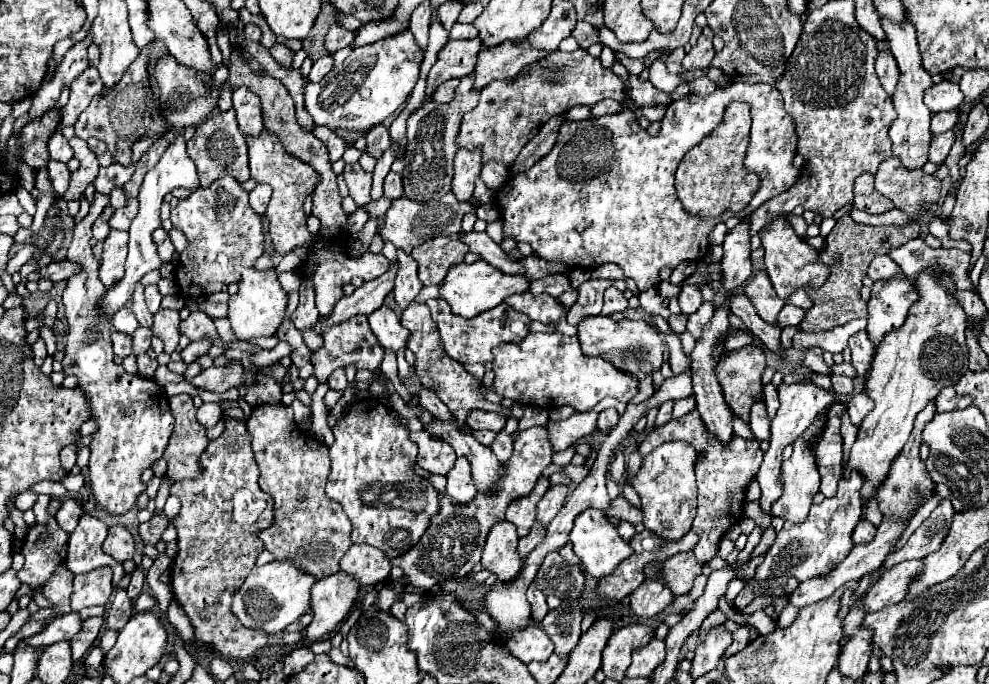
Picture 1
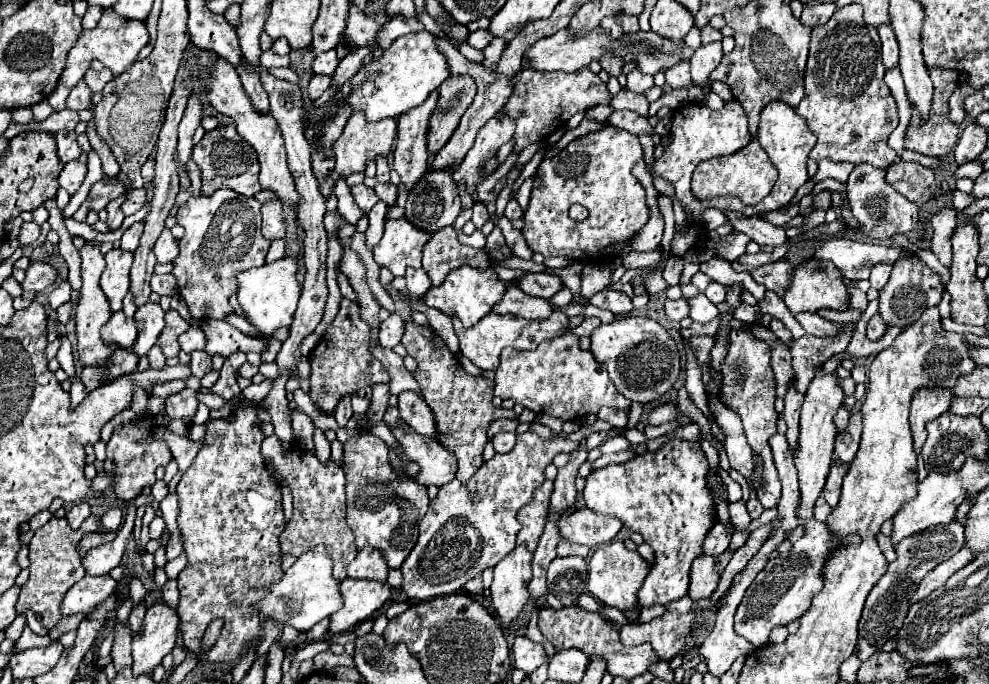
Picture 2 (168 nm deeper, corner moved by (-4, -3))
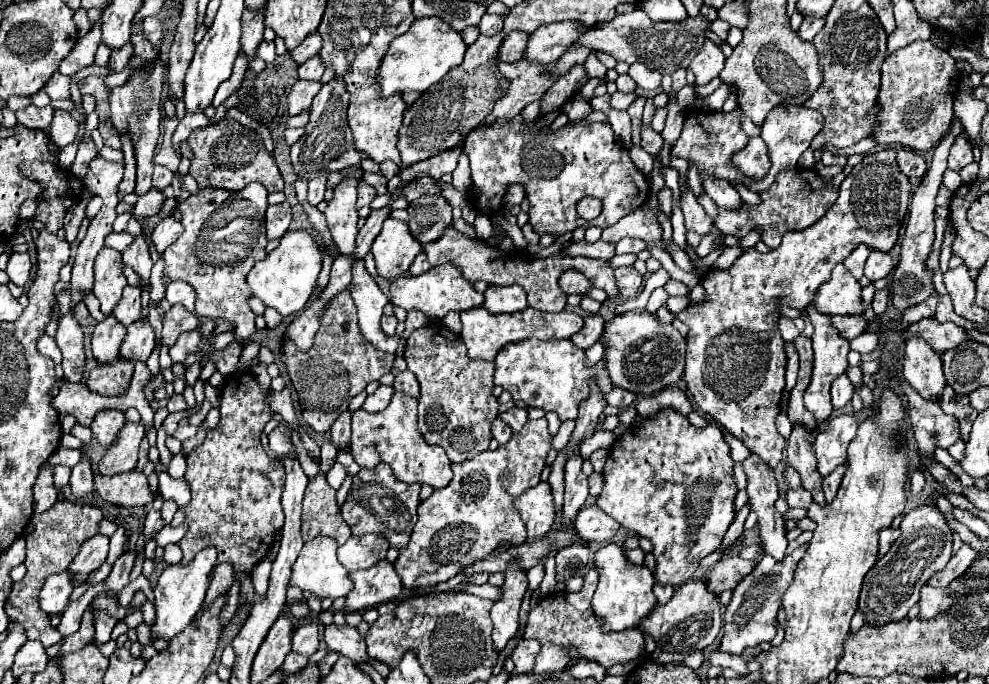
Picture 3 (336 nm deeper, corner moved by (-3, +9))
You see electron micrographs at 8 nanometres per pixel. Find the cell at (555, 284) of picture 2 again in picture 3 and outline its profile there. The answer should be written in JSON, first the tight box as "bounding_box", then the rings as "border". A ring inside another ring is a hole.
{"bounding_box":[560,271,592,295],"border":[[[566,271],[562,277],[560,277],[560,287],[562,291],[566,291],[568,295],[570,293],[576,293],[576,295],[586,295],[590,289],[592,289],[592,283],[588,283],[588,279],[580,273],[580,271]]]}

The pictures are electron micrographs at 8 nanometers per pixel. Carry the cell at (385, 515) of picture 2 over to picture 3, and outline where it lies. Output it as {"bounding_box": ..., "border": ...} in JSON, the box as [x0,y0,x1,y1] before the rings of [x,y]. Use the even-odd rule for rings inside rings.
{"bounding_box":[342,463,420,549],"border":[[[380,463],[374,471],[362,469],[358,475],[354,475],[352,489],[348,491],[348,497],[342,505],[342,517],[350,525],[352,535],[362,537],[366,533],[378,533],[384,535],[390,541],[390,545],[402,549],[410,541],[410,533],[418,519],[416,515],[416,507],[420,505],[418,493],[420,493],[420,485],[400,483],[394,477],[392,467]]]}

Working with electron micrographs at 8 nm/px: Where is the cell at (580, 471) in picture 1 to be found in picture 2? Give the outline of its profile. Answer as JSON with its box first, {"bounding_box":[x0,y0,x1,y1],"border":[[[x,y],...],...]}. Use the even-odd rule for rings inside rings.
{"bounding_box":[583,439,715,609],"border":[[[669,439],[655,453],[647,451],[643,455],[637,455],[635,459],[631,459],[627,463],[595,469],[585,479],[583,495],[585,495],[587,507],[593,507],[593,511],[599,511],[605,515],[619,517],[631,531],[641,533],[645,543],[651,545],[651,549],[655,551],[653,567],[651,567],[643,587],[639,591],[639,597],[637,597],[639,605],[645,609],[653,607],[653,605],[667,605],[667,603],[677,601],[683,595],[687,595],[691,561],[701,555],[703,537],[715,525],[715,519],[713,519],[715,505],[713,505],[713,499],[705,487],[707,471],[709,471],[709,463],[707,463],[707,457],[705,457],[699,443]]]}

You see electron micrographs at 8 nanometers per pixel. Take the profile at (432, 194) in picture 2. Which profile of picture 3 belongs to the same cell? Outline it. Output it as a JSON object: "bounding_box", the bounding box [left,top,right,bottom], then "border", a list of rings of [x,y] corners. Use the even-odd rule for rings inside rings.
{"bounding_box":[408,195,452,245],"border":[[[442,195],[422,197],[408,205],[410,233],[420,245],[434,243],[452,225],[452,207]]]}

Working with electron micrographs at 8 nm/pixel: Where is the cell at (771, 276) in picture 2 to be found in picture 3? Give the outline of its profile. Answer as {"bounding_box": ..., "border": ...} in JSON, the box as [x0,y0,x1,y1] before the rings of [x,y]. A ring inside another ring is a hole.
{"bounding_box":[676,149,912,467],"border":[[[896,149],[868,153],[842,181],[836,203],[818,223],[806,231],[788,231],[782,239],[782,245],[774,251],[758,253],[756,249],[746,249],[728,269],[708,269],[700,281],[704,287],[704,299],[690,303],[676,315],[690,329],[686,335],[688,349],[684,381],[694,403],[718,425],[726,427],[728,433],[740,439],[768,467],[776,467],[782,461],[782,451],[786,449],[786,439],[776,431],[774,423],[776,415],[780,413],[786,371],[784,339],[778,329],[780,305],[802,311],[808,303],[812,303],[812,295],[816,295],[818,287],[830,279],[832,267],[842,263],[860,243],[874,251],[888,253],[898,241],[900,223],[904,223],[910,195],[912,185],[900,167],[896,167]]]}

